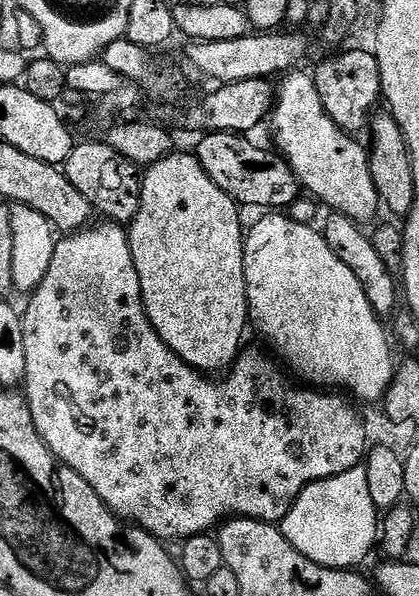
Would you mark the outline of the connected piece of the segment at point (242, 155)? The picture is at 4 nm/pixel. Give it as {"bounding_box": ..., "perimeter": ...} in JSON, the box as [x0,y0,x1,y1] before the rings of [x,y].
{"bounding_box":[195,132,301,211],"perimeter":[[[208,132],[198,140],[200,143],[195,148],[195,154],[203,165],[204,172],[211,177],[211,181],[214,181],[219,189],[236,201],[238,206],[257,207],[259,211],[281,211],[290,208],[301,195],[301,186],[294,171],[280,154],[272,150],[271,152],[265,151],[249,140],[251,139],[242,134],[232,132]]]}

